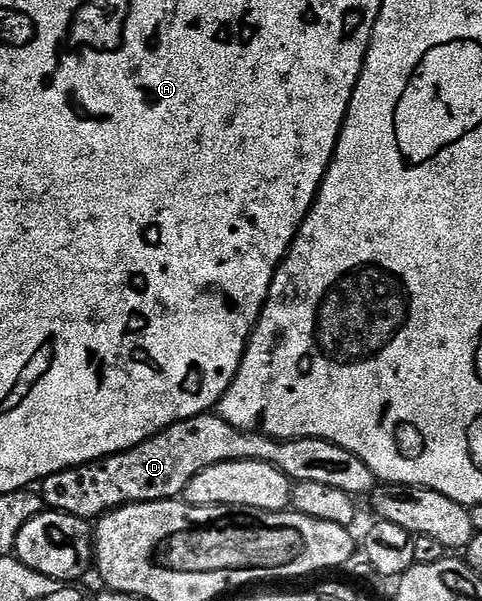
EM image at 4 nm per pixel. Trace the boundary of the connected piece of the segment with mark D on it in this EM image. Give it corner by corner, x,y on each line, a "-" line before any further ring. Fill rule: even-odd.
206,412
171,424
165,430
158,430
143,444
124,450
121,454
55,472
40,483
39,493
50,511
96,520
110,510
118,510
120,506
180,499
187,484
199,476
203,468
231,460
259,460
279,468
279,472
292,478
294,483
328,484
331,488
340,488
354,496
369,496
375,489
371,468
367,468
367,464
363,464
355,452
347,452
347,448
339,448
322,438
282,440
240,430
227,424
220,413

